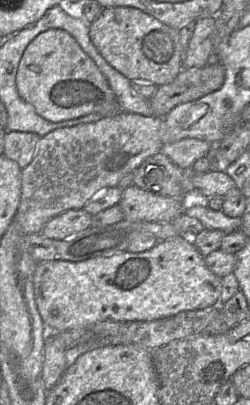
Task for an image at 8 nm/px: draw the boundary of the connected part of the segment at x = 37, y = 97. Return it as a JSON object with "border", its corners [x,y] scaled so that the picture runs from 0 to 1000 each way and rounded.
{"border":[[[192,72],[148,86],[80,146],[64,183],[80,237],[204,301],[244,301],[392,279],[452,289],[488,277],[464,235],[376,151],[260,74]]]}

